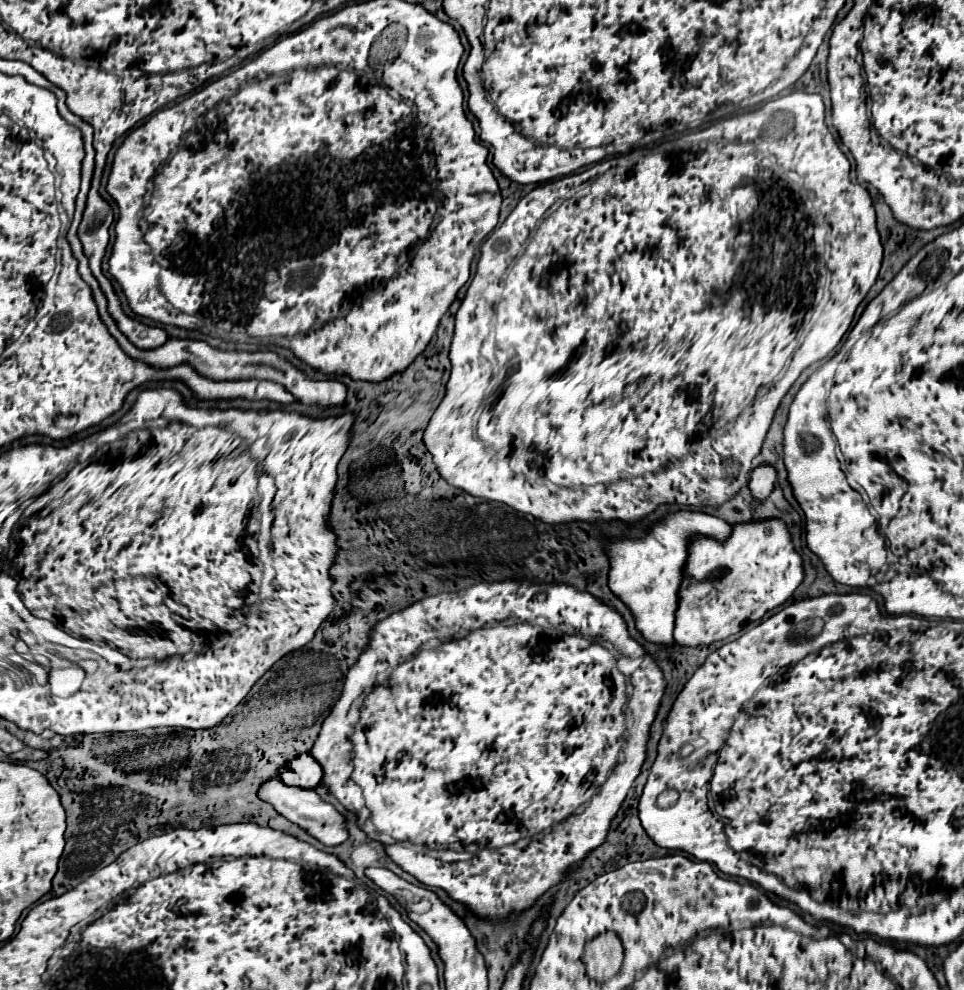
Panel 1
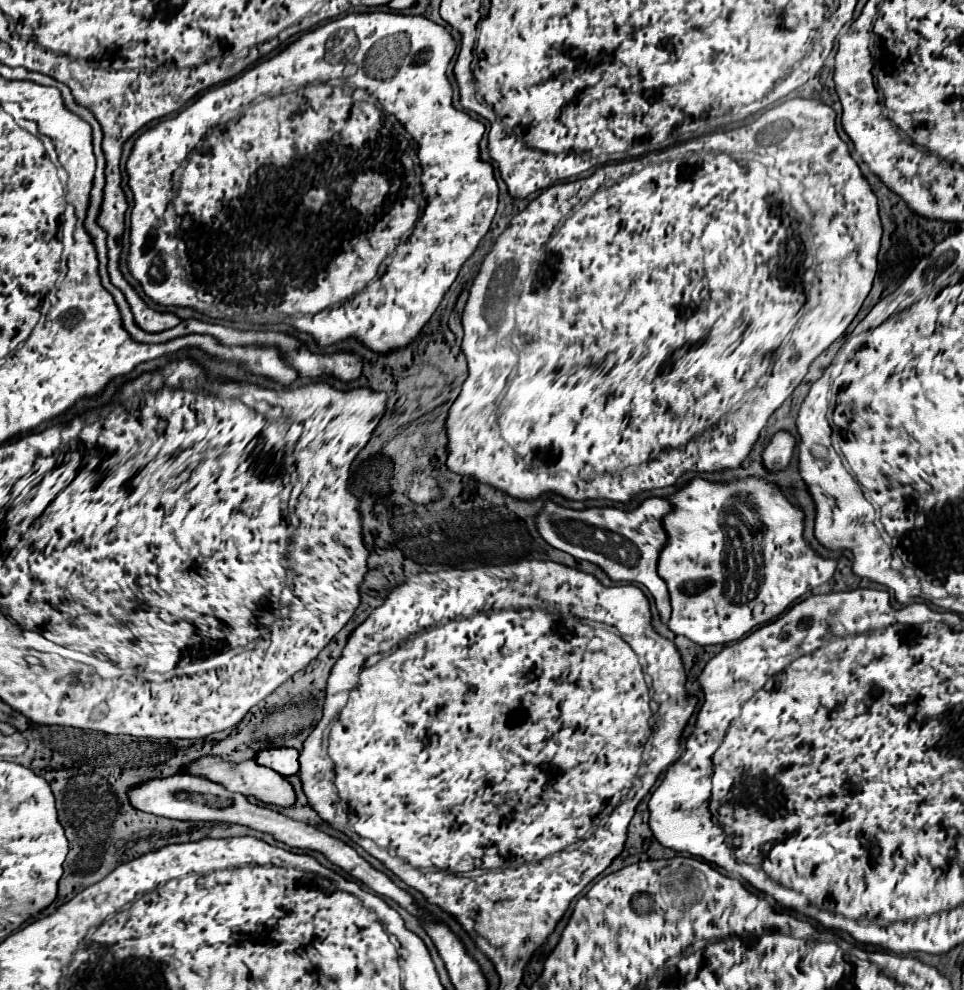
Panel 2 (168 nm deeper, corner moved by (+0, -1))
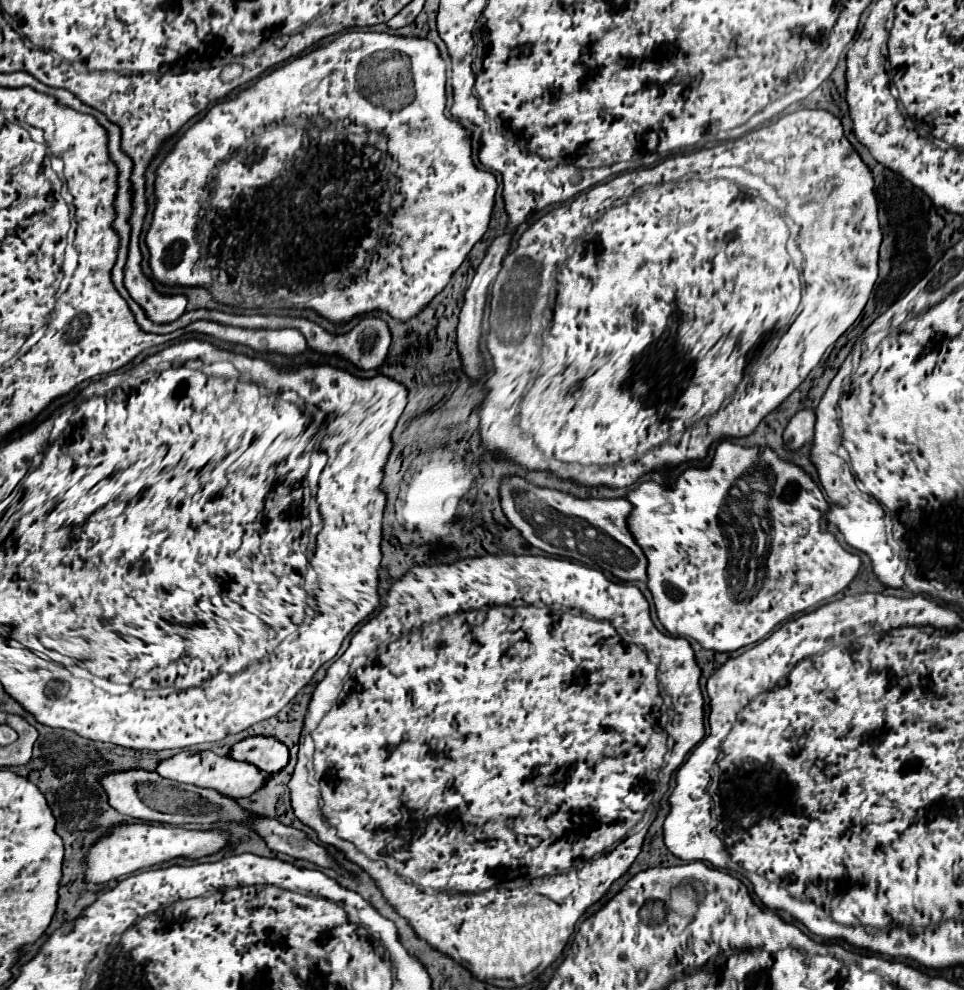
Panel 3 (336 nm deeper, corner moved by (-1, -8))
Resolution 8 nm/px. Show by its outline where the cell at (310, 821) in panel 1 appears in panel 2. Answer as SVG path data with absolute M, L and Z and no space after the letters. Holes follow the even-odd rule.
M205 756L205 758L199 758L197 762L189 764L187 766L187 772L189 774L195 774L195 776L199 774L199 776L209 778L213 782L219 782L219 784L223 784L231 792L239 792L243 796L255 796L259 802L263 802L267 806L289 808L297 800L293 786L285 778L281 778L281 774L277 774L277 772L265 768L265 766L259 766L257 762L243 762L241 766L229 766L229 762L221 762L221 758Z

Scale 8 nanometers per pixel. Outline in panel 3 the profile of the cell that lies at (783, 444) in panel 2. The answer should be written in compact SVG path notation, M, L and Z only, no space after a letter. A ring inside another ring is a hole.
M802 409L798 411L786 431L784 431L784 443L786 449L800 449L806 441L814 439L814 423L816 423L816 411L814 409Z

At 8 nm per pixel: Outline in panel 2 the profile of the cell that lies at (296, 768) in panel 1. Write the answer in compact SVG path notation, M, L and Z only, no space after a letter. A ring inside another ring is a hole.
M269 748L261 750L255 758L257 764L275 770L281 776L295 776L299 772L299 752L295 748Z

